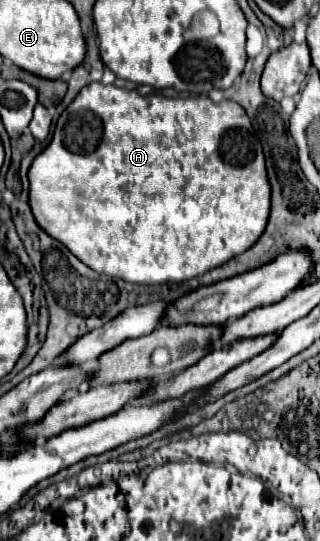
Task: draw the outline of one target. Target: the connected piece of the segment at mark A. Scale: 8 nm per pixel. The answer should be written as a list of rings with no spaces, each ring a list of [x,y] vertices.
[[[103,83],[83,87],[63,111],[51,143],[29,169],[29,183],[29,205],[41,229],[63,239],[91,269],[141,285],[189,281],[227,263],[255,245],[271,211],[263,147],[239,103],[141,95]]]

